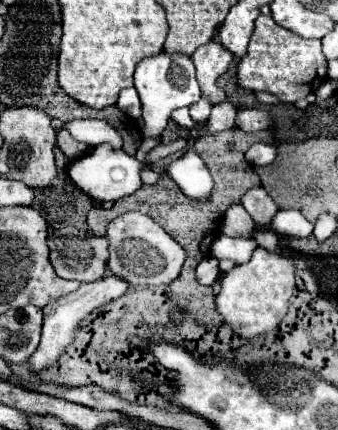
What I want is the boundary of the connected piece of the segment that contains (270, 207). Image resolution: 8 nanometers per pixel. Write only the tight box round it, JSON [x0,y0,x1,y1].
[241,186,279,226]

